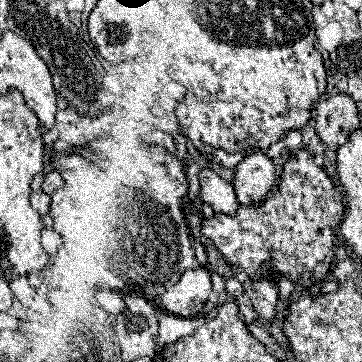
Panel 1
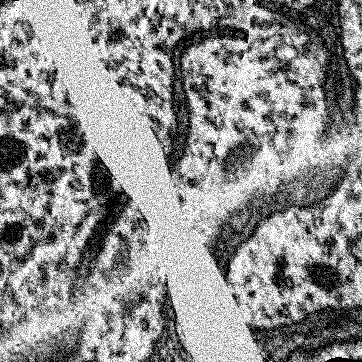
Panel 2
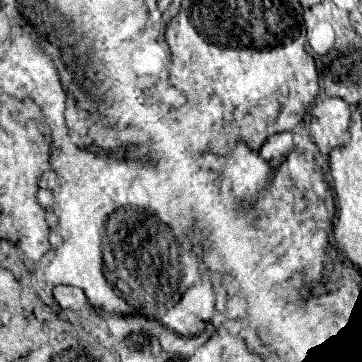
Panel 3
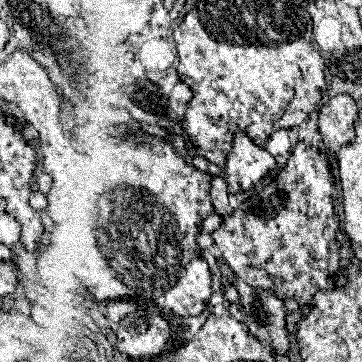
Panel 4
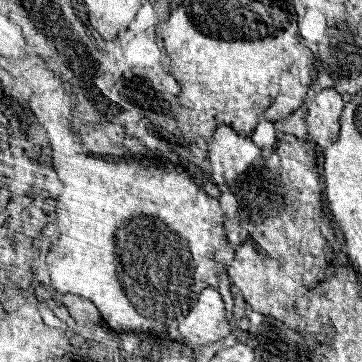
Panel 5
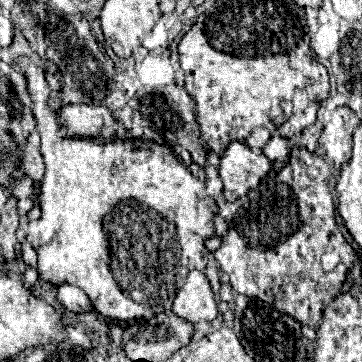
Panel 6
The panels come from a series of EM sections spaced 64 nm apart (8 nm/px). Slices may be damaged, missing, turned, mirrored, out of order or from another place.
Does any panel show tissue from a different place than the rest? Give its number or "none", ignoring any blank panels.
2

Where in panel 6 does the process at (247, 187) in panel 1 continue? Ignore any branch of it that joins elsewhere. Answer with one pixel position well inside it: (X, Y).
(242, 169)

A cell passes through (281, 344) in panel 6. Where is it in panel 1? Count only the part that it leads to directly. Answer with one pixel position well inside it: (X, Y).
(264, 294)

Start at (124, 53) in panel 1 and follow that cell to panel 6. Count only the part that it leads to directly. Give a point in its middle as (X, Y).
(130, 14)

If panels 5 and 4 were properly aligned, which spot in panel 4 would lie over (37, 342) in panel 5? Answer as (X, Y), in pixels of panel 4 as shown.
(25, 337)

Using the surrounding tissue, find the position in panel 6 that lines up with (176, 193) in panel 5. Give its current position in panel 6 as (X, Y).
(163, 176)

